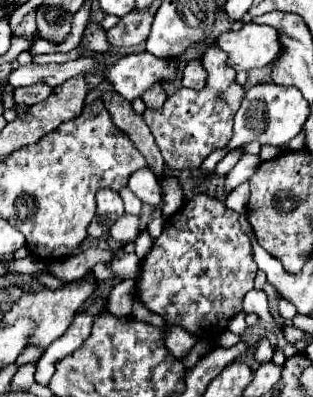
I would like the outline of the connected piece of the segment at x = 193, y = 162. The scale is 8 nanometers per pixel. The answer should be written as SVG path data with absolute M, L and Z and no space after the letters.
M216 47L208 49L202 57L202 65L208 73L206 87L202 91L182 87L170 95L160 109L144 111L144 121L148 123L166 165L174 171L198 169L212 151L228 147L232 139L234 115L246 93L246 89L236 83L236 71L226 65L224 51Z

